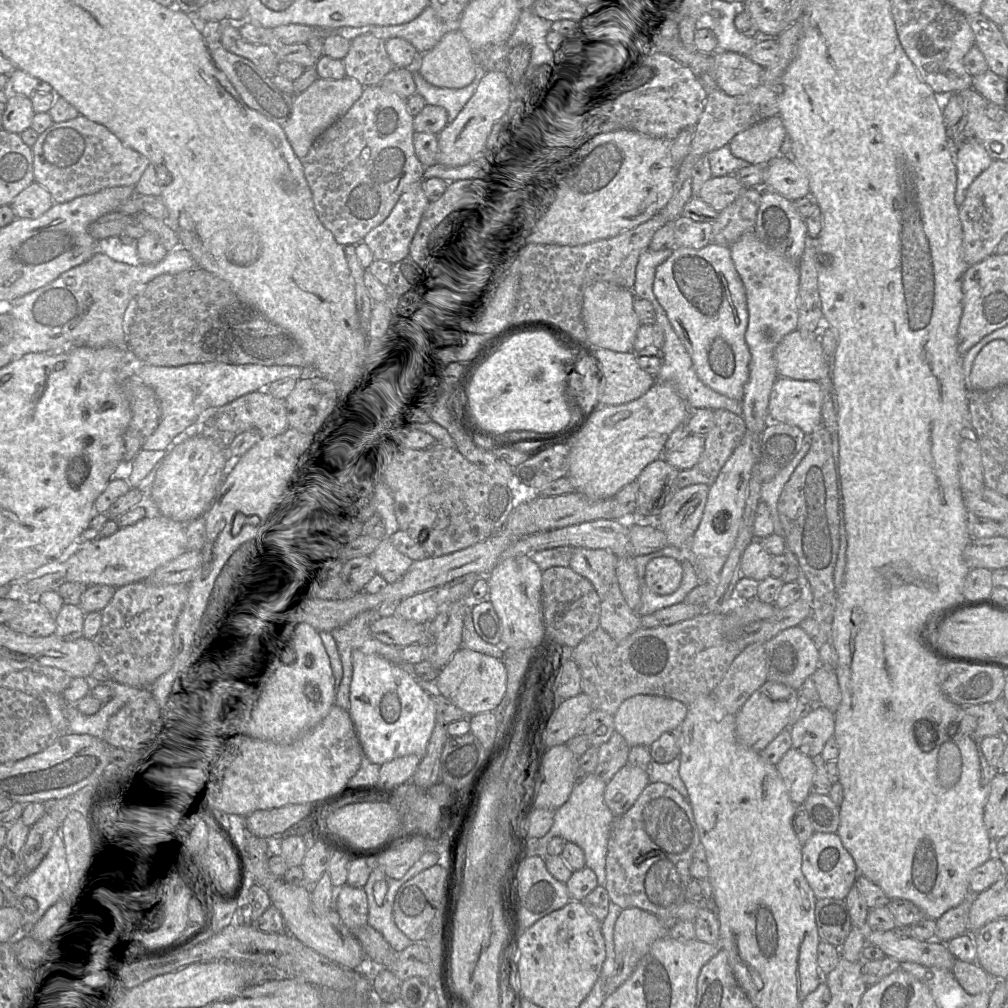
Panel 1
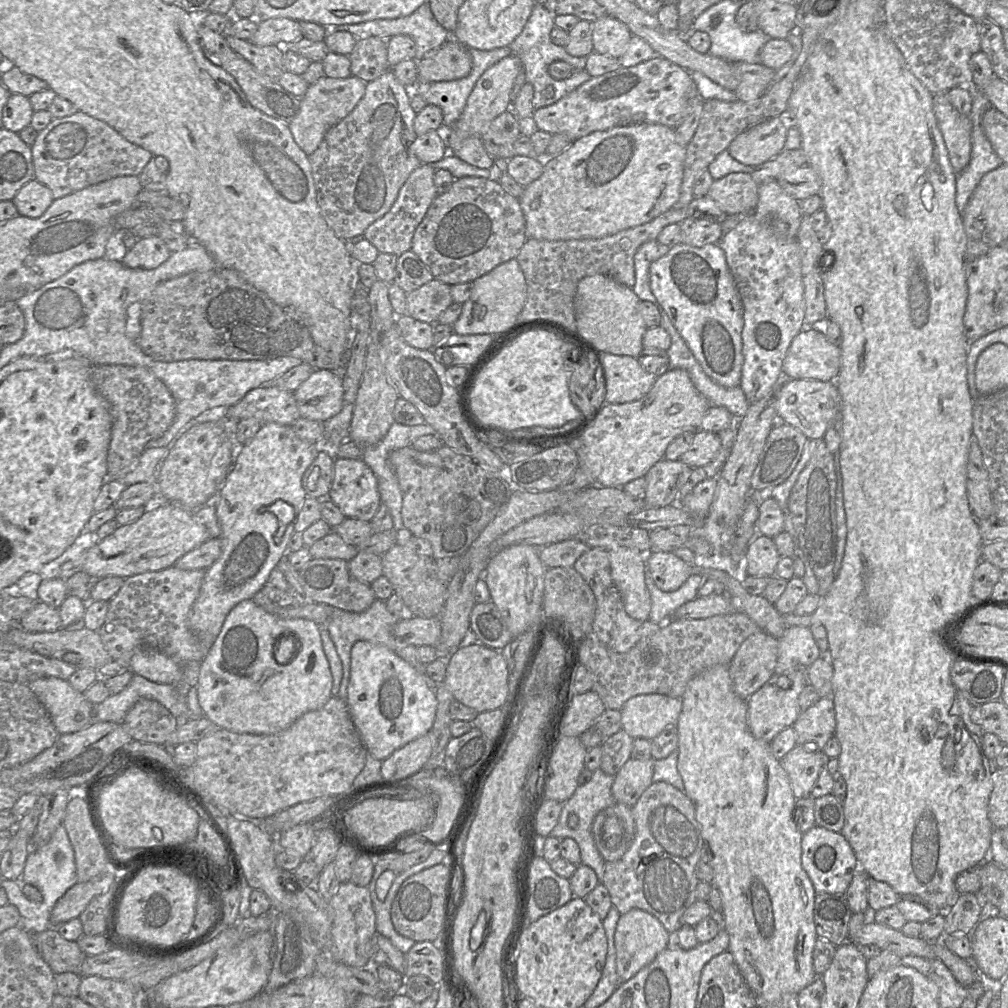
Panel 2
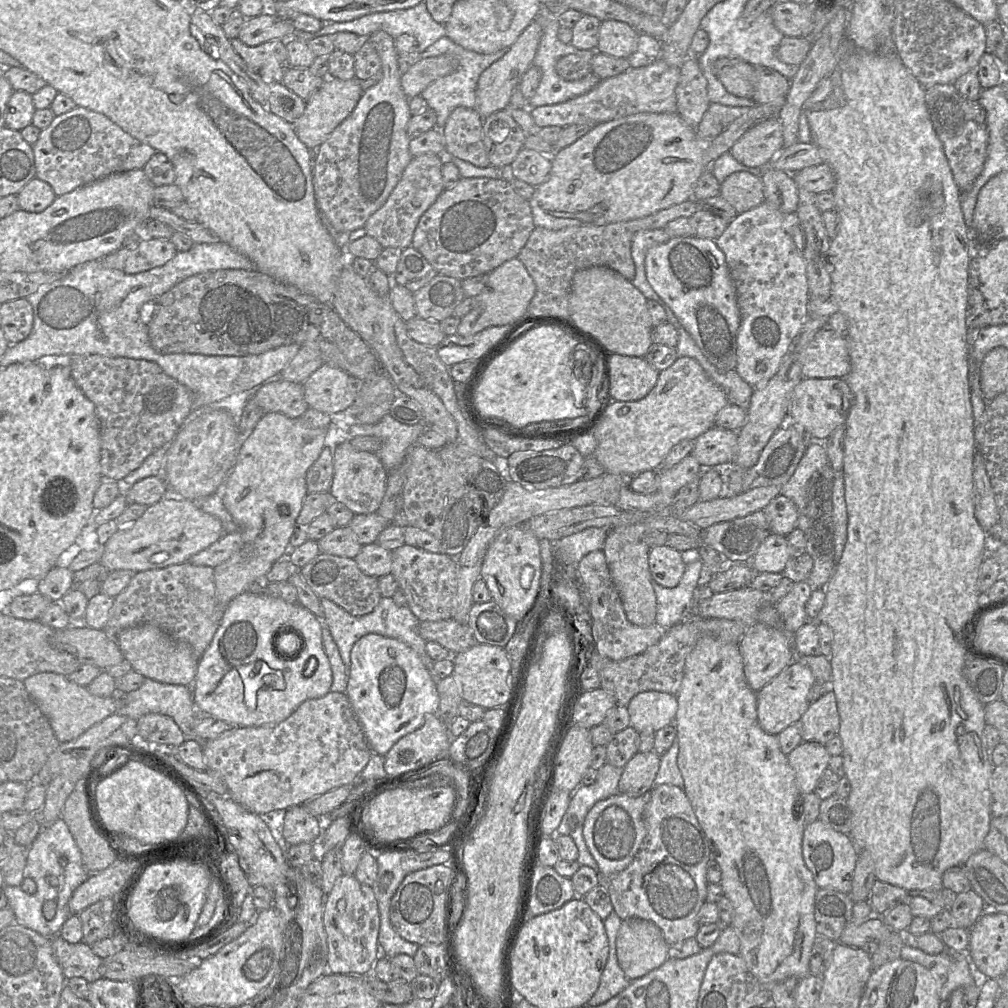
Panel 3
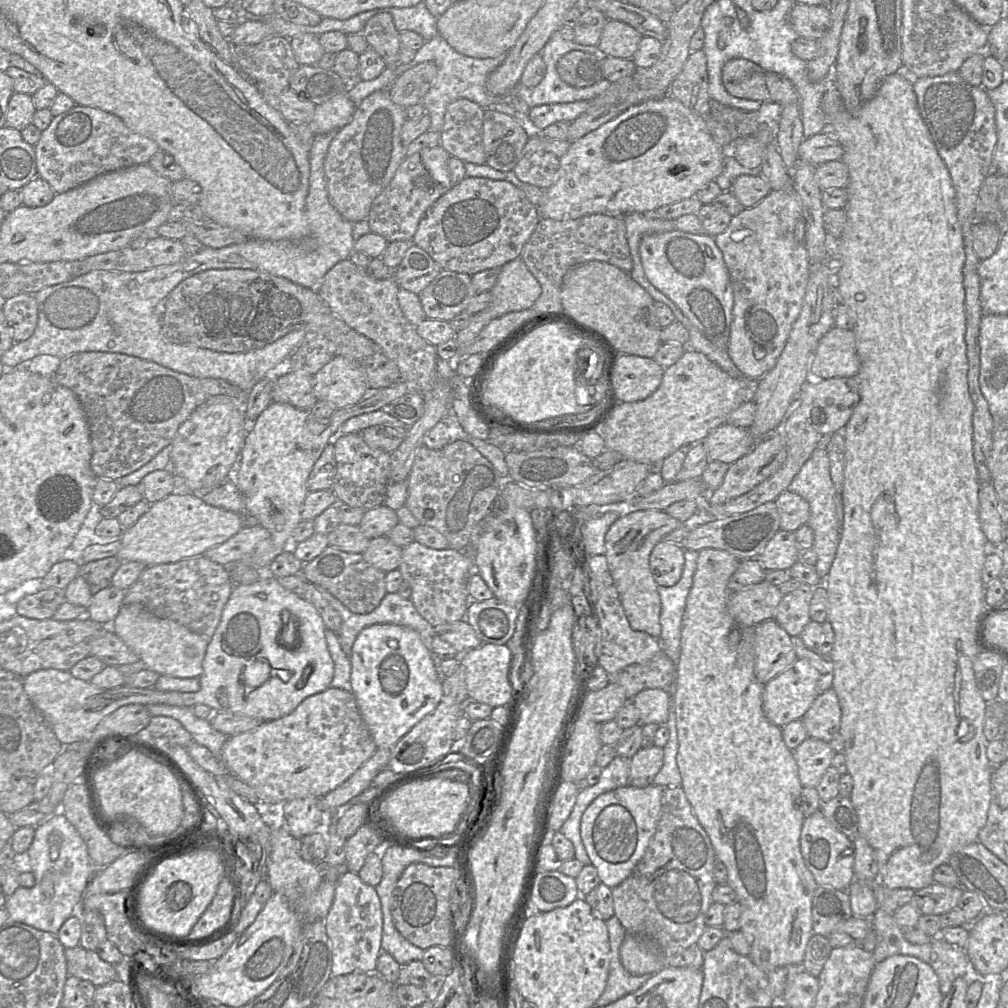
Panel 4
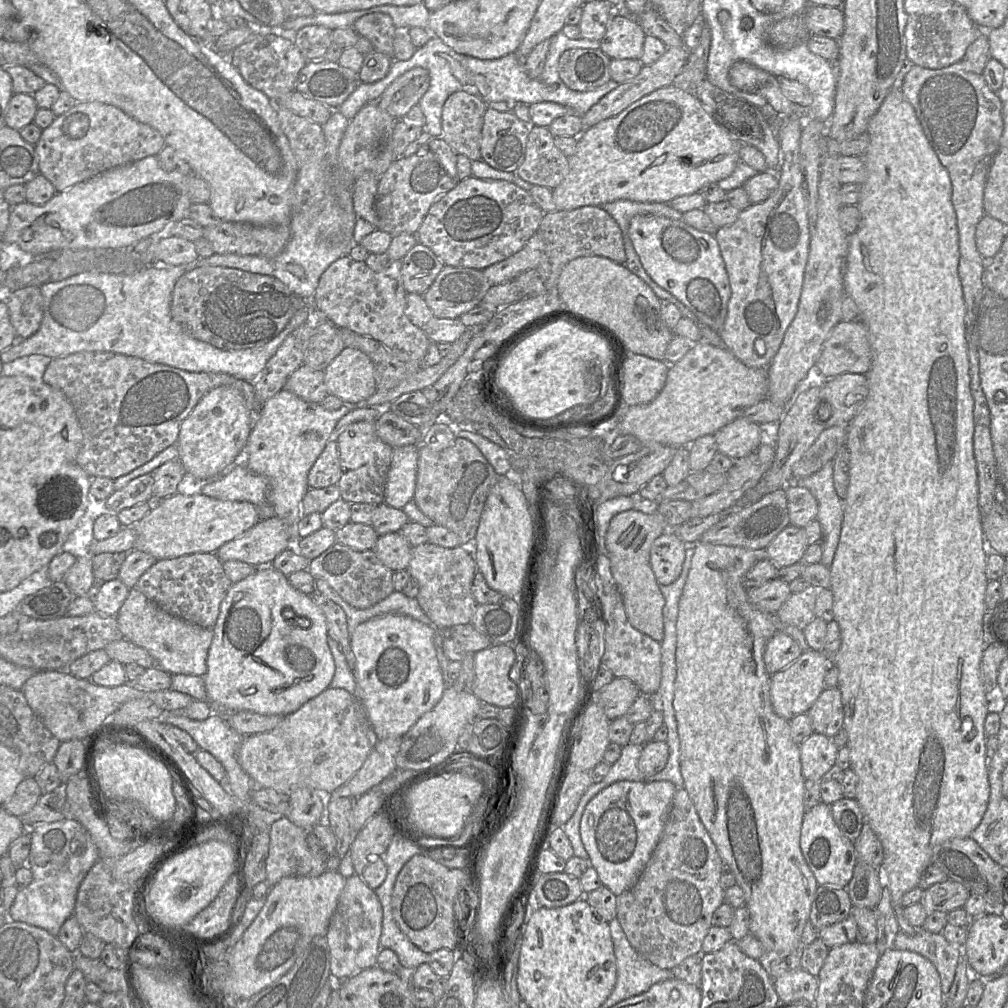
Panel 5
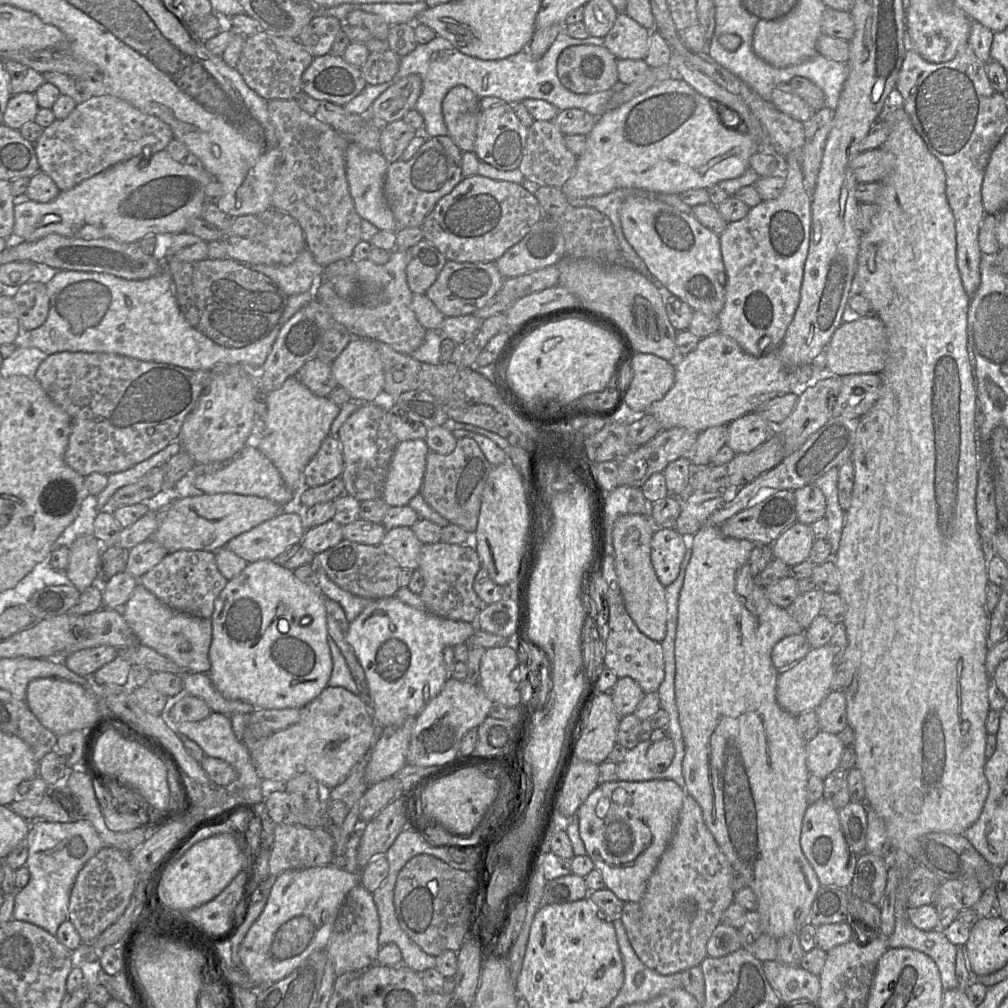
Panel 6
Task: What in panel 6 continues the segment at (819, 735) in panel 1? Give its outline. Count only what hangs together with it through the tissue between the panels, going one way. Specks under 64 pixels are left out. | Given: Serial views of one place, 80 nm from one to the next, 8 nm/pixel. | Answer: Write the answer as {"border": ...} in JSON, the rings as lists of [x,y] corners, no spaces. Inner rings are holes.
{"border":[[[830,691],[814,711],[820,730],[837,735],[847,725],[847,708],[844,691]]]}

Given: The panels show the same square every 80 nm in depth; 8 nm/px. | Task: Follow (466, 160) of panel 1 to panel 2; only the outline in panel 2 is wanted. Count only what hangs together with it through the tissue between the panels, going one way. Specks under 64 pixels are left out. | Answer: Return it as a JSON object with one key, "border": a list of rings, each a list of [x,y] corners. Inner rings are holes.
{"border":[[[514,54],[503,57],[486,69],[471,91],[463,113],[453,125],[462,132],[481,136],[488,125],[501,113],[511,110],[510,93],[516,77],[523,70],[523,63]]]}

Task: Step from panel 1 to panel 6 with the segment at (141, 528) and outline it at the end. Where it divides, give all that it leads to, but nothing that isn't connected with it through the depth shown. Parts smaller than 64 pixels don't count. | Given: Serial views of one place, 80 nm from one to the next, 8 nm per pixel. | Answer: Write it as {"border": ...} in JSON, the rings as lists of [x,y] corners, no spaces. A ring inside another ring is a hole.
{"border":[[[233,493],[205,494],[179,498],[155,512],[157,528],[150,537],[168,550],[216,552],[232,538],[249,531],[284,511],[284,506],[267,498]]]}

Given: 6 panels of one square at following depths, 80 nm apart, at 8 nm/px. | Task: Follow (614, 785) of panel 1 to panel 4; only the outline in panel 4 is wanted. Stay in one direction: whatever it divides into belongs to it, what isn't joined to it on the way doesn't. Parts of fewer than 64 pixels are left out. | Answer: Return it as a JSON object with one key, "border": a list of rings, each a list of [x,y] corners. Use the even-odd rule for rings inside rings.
{"border":[[[651,746],[640,748],[630,759],[628,785],[643,788],[653,784],[653,779],[663,765],[664,751],[662,747]]]}

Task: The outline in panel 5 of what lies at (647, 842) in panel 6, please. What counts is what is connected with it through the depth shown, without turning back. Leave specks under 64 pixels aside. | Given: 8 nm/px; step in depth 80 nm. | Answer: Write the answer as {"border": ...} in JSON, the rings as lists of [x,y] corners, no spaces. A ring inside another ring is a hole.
{"border":[[[617,781],[586,805],[580,837],[603,884],[616,896],[631,889],[644,871],[662,834],[676,786],[670,781]]]}

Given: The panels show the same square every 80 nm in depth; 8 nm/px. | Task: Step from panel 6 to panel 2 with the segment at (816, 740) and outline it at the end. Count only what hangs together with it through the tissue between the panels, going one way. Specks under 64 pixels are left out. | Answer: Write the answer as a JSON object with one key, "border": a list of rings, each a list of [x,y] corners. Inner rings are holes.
{"border":[[[796,745],[780,760],[796,800],[811,796],[813,786],[828,759],[822,751],[808,751]]]}

